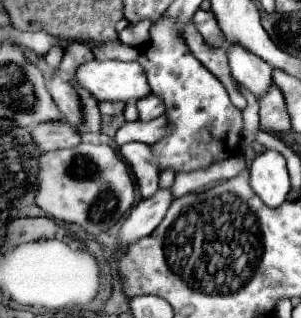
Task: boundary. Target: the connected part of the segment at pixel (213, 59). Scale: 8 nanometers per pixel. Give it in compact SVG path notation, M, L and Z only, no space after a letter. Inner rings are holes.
M189 22L189 24L183 28L183 38L185 38L191 54L193 54L211 74L215 74L215 76L223 82L223 86L225 86L227 92L229 92L229 98L231 98L233 106L239 108L239 110L245 110L247 102L245 102L245 98L237 92L237 88L235 88L233 80L231 80L229 62L227 62L227 50L225 50L225 48L211 48L211 46L207 46L207 44L203 42L203 36L201 36L199 32L195 32L193 22Z

